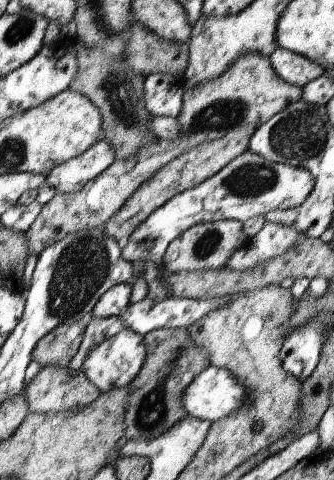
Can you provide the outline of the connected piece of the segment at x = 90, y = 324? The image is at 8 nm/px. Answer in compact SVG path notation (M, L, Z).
M92 314L86 319L86 329L84 332L83 340L77 354L73 357L73 360L68 364L69 372L77 374L82 368L82 362L85 362L87 354L99 346L103 340L107 338L113 338L116 334L119 334L121 330L129 329L127 324L123 323L123 320L119 320L119 316L112 316L111 318L93 318Z

